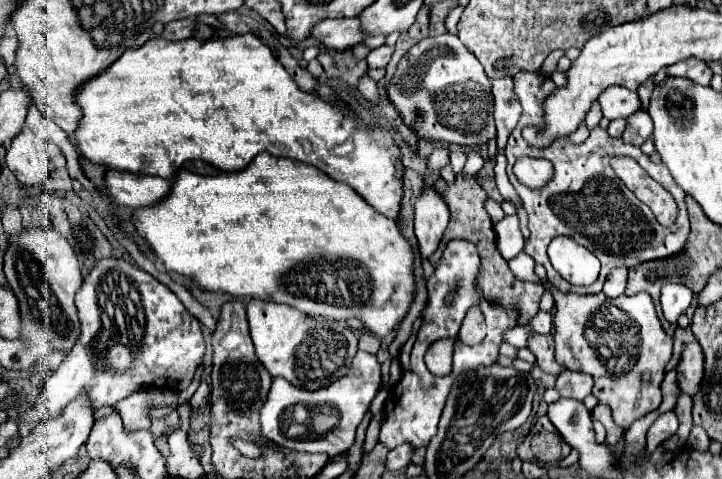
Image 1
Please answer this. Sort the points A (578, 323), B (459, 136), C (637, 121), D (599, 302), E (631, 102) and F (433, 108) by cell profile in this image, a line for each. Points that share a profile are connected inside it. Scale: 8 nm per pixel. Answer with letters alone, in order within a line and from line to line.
A D
B F
C
E

